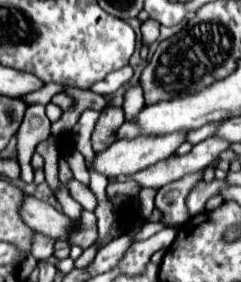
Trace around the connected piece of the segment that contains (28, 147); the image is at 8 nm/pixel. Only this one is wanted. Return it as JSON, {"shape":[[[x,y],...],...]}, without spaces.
{"shape":[[[32,104],[26,108],[26,116],[16,134],[18,138],[18,162],[22,168],[22,182],[30,184],[34,180],[34,170],[30,166],[30,158],[34,154],[36,144],[44,142],[50,136],[50,120],[44,112],[42,104]]]}

